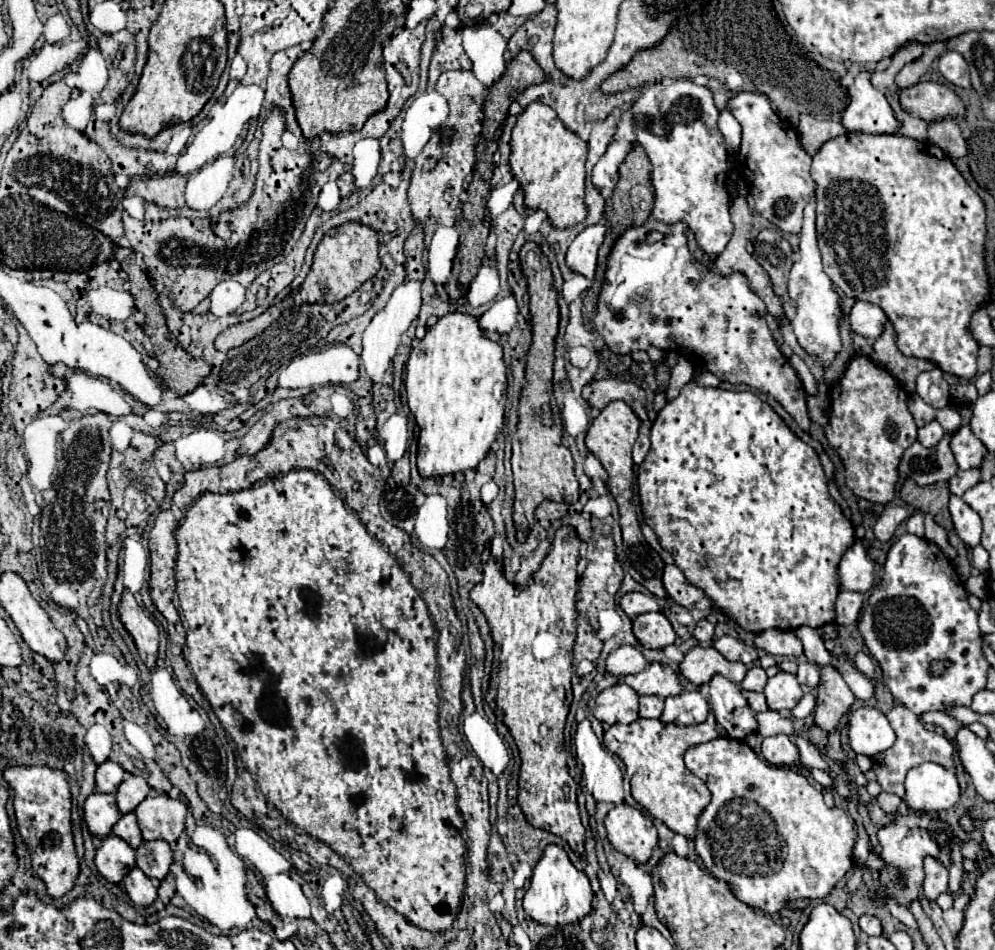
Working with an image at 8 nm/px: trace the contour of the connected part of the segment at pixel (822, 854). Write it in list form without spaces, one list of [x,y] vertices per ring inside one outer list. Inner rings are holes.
[[[730,737],[694,745],[684,755],[686,767],[706,781],[712,801],[698,821],[696,853],[706,869],[726,881],[732,893],[752,909],[764,913],[780,913],[786,903],[796,899],[822,899],[852,869],[852,849],[856,831],[842,809],[828,809],[820,791],[816,791],[804,775],[788,767],[776,767],[760,759],[748,743]]]

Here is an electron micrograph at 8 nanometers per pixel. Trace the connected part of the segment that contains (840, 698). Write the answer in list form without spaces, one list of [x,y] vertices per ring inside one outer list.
[[[822,667],[820,673],[822,679],[818,685],[814,723],[830,733],[836,729],[840,717],[850,711],[856,697],[836,667]]]

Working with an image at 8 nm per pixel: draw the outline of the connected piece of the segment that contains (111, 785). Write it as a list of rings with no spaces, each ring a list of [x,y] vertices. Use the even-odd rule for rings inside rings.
[[[104,761],[96,769],[96,789],[102,793],[114,793],[122,783],[124,769],[114,761]]]

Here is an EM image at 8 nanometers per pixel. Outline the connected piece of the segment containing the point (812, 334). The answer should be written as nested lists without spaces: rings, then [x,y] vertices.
[[[816,189],[812,191],[804,207],[804,225],[800,231],[798,261],[792,265],[792,271],[790,271],[788,293],[796,301],[796,317],[792,319],[792,327],[798,337],[798,343],[808,353],[818,355],[824,367],[828,367],[842,347],[840,335],[838,335],[838,313],[842,311],[842,305],[840,305],[838,293],[834,293],[830,279],[822,271],[822,257],[820,257],[818,243],[816,243]]]

